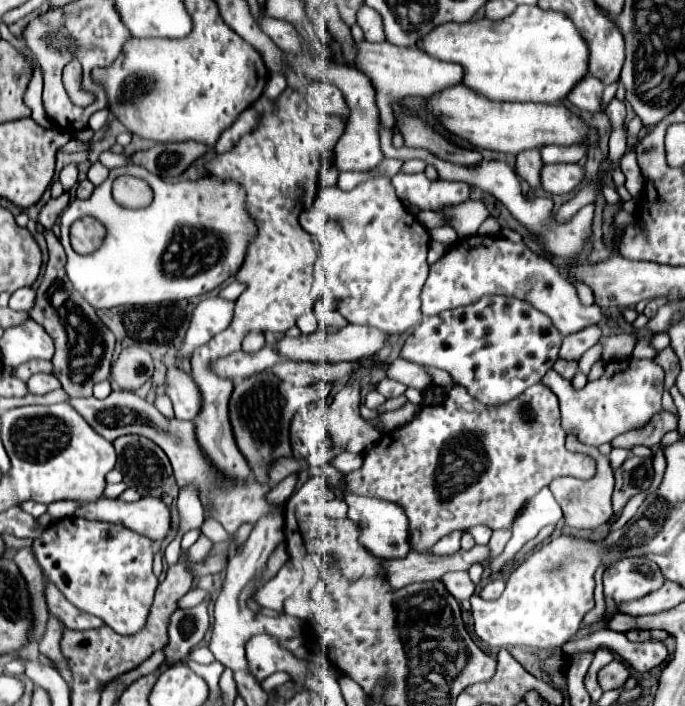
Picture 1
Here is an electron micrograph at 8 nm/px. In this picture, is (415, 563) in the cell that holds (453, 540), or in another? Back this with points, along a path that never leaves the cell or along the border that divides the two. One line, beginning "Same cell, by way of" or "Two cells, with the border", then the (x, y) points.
Two cells, with the border (429, 554), (437, 556), (450, 556), (455, 555), (458, 551), (460, 551), (461, 548)

